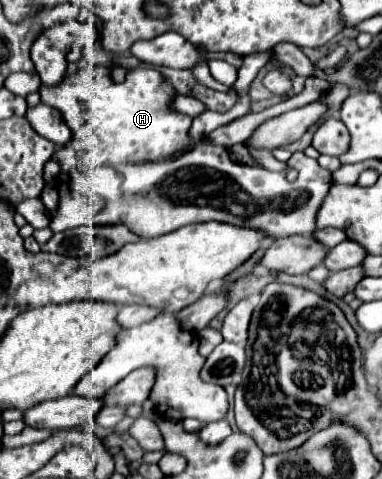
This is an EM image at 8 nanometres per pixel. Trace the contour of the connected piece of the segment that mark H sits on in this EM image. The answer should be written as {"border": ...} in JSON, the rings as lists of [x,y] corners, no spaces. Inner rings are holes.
{"border":[[[92,65],[65,76],[58,85],[40,86],[38,91],[41,101],[58,110],[72,131],[72,140],[52,157],[64,168],[60,177],[70,177],[58,187],[60,207],[50,221],[50,229],[54,233],[68,231],[80,225],[122,223],[140,237],[160,237],[184,225],[204,221],[222,221],[240,227],[264,229],[274,239],[286,235],[312,235],[316,231],[316,213],[334,183],[332,173],[322,169],[316,159],[310,159],[304,153],[294,153],[286,161],[286,165],[298,171],[298,179],[290,183],[284,173],[274,173],[262,167],[248,167],[232,161],[226,147],[210,143],[200,145],[200,139],[190,137],[192,119],[188,115],[168,109],[168,103],[172,101],[176,91],[168,83],[168,79],[156,69],[132,69],[126,75],[124,83],[114,83],[108,67]],[[182,149],[186,151],[180,157],[172,157],[176,151]],[[94,195],[102,195],[108,201],[106,209],[100,215],[94,215],[90,211],[88,201]]]}

